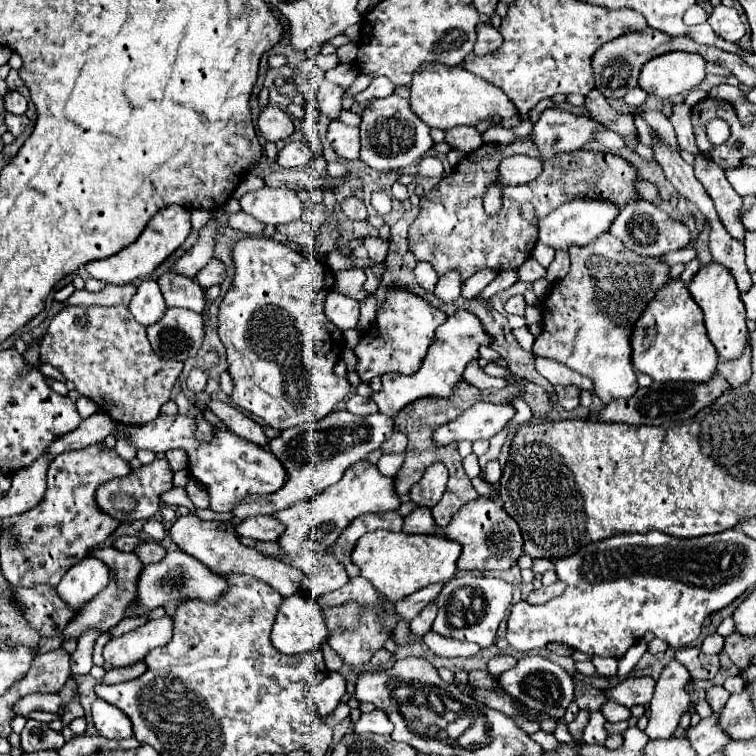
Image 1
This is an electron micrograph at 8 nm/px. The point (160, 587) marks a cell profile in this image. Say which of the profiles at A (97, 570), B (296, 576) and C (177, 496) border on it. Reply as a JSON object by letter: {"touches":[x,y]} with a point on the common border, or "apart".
{"A":"apart","B":{"touches":[201,562]},"C":"apart"}

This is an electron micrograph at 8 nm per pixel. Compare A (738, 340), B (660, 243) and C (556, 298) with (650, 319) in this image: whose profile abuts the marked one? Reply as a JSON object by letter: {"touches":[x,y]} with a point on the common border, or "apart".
{"A":{"touches":[703,322]},"B":"apart","C":{"touches":[634,324]}}

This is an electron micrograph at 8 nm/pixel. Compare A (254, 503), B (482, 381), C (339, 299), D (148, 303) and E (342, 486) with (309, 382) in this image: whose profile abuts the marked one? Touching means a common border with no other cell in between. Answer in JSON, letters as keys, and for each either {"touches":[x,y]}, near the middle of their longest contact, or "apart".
{"A":{"touches":[308,422]},"B":"apart","C":{"touches":[326,314]},"D":"apart","E":"apart"}

